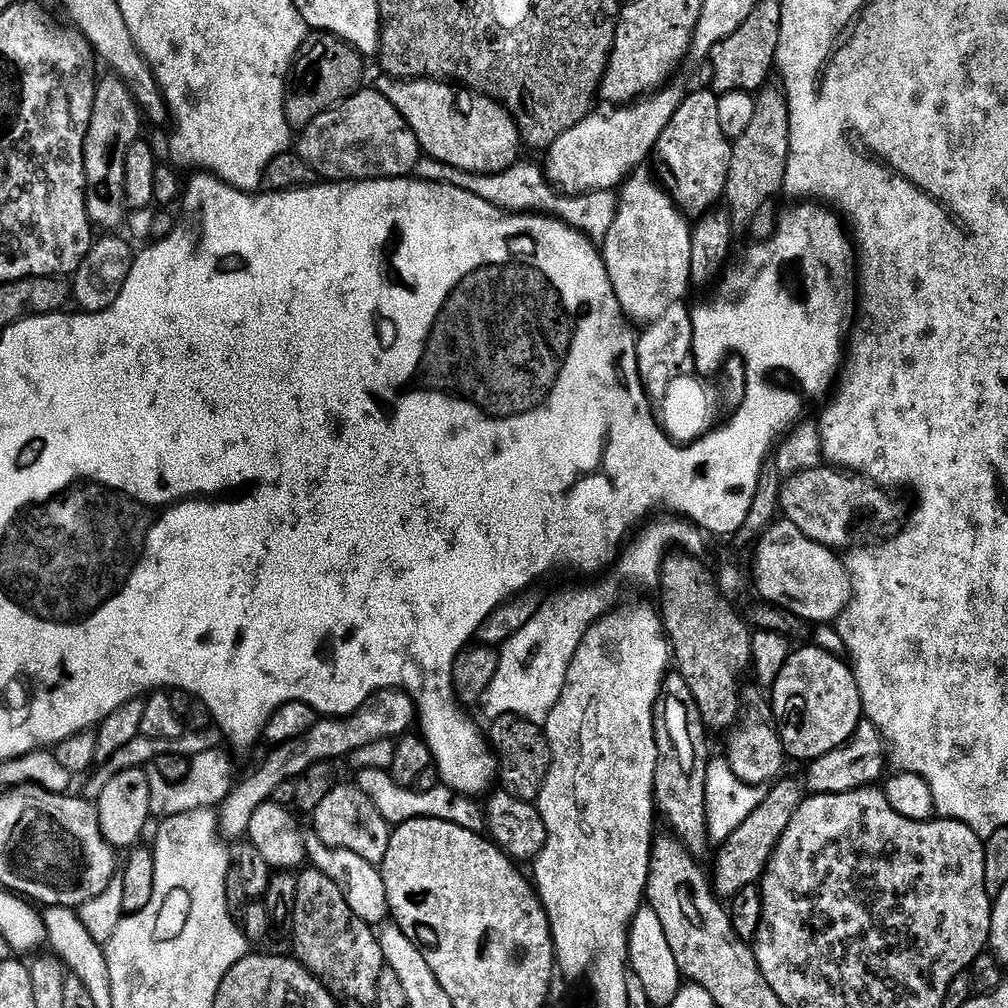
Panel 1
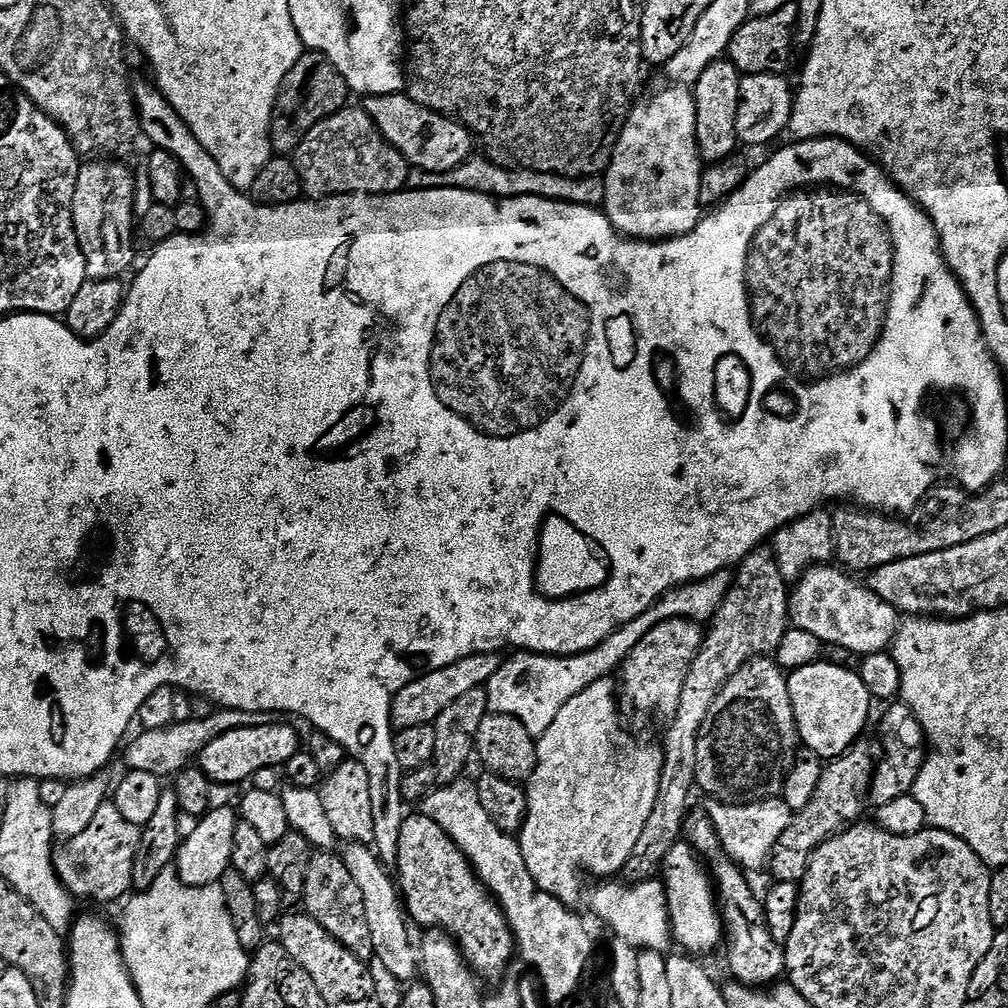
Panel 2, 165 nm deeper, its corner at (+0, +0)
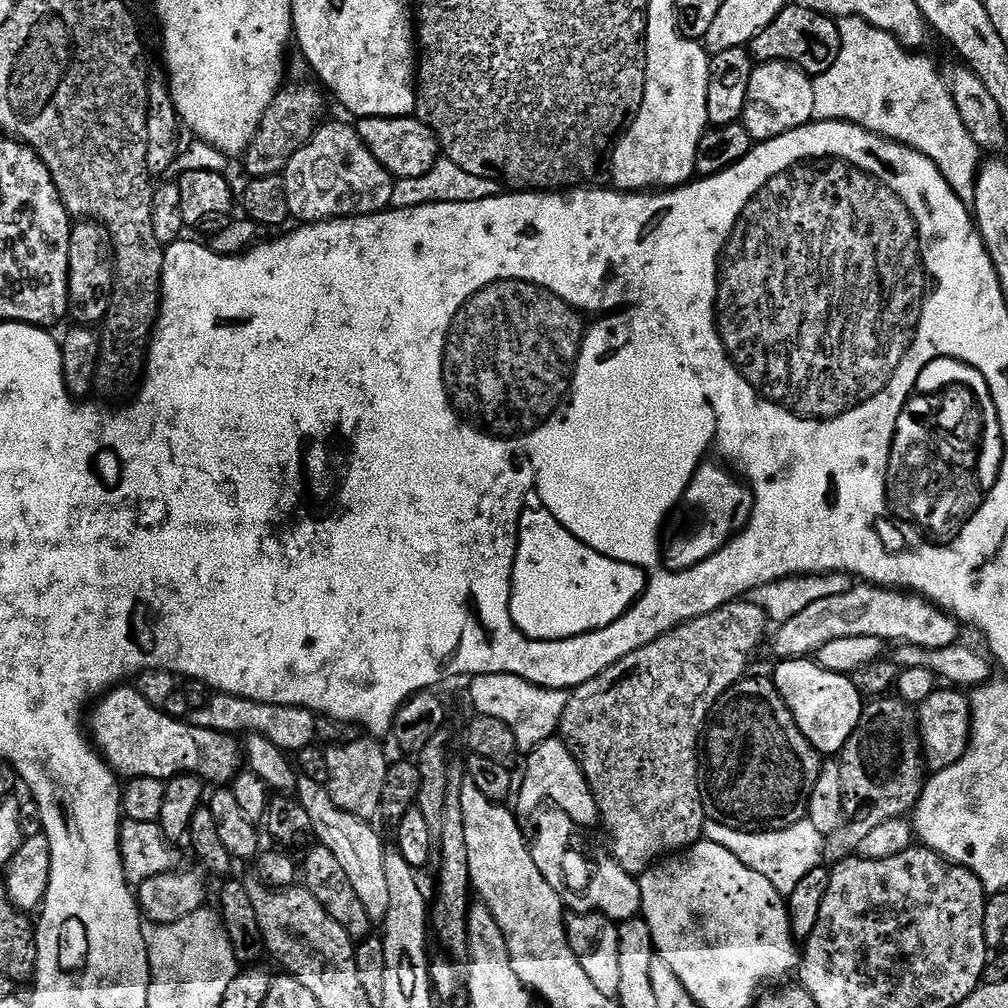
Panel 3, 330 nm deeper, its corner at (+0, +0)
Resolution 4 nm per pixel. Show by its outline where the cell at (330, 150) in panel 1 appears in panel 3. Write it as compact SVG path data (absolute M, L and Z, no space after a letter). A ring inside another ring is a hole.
M327 124L317 127L312 137L288 159L282 173L288 216L296 222L368 216L381 211L390 200L394 178L372 157L355 127Z

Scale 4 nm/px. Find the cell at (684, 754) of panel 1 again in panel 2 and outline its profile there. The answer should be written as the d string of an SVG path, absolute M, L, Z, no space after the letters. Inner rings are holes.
M711 822L703 823L689 823L686 828L686 840L692 845L693 852L706 861L706 868L710 873L714 895L718 901L720 922L724 925L726 948L728 944L728 968L732 971L731 979L749 986L768 986L771 980L776 980L779 976L781 979L785 975L781 941L776 941L772 937L775 935L764 923L761 897L756 897L755 890L748 885L748 880L744 877L747 876L745 869L724 851L716 827Z

